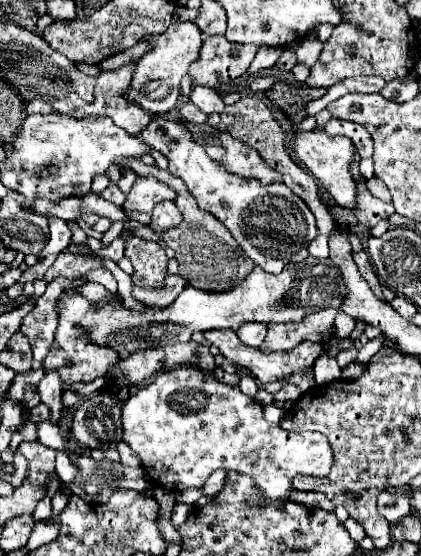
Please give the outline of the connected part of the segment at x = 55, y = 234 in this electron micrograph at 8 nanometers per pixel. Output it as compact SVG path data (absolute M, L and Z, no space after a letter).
M52 218L50 220L50 240L48 240L48 244L44 246L44 250L40 254L25 256L24 262L30 267L32 264L36 264L40 258L48 256L48 254L64 252L68 248L68 244L70 244L70 236L72 234L70 234L70 228L66 226L66 222L60 220L60 218Z

